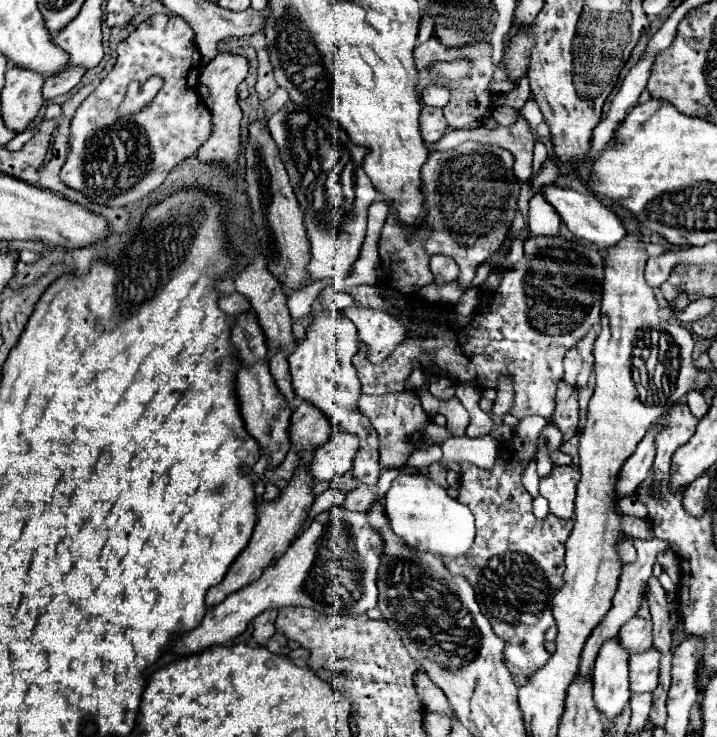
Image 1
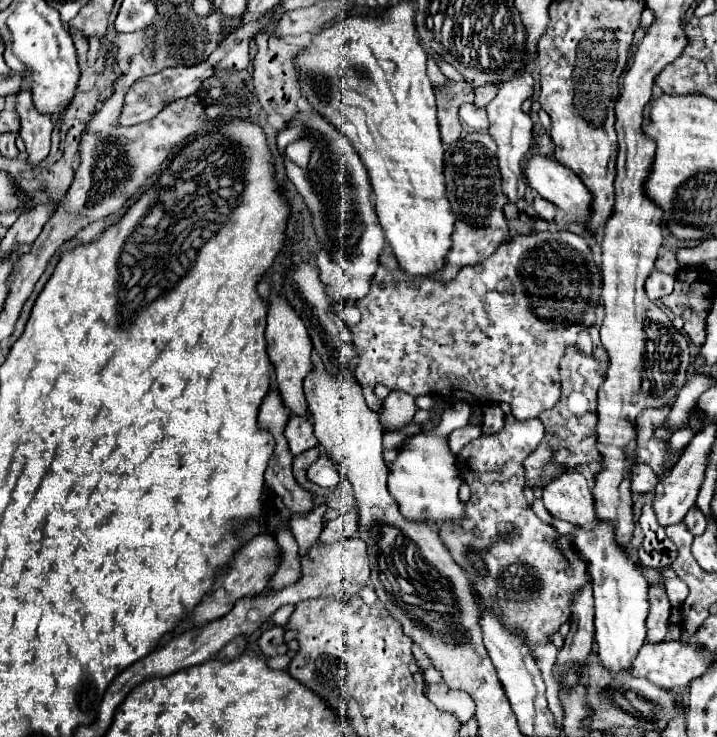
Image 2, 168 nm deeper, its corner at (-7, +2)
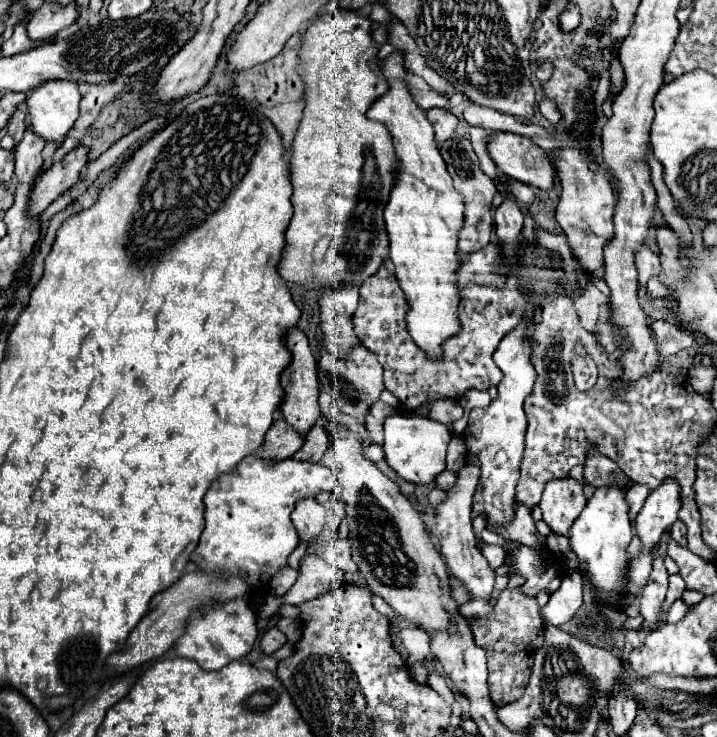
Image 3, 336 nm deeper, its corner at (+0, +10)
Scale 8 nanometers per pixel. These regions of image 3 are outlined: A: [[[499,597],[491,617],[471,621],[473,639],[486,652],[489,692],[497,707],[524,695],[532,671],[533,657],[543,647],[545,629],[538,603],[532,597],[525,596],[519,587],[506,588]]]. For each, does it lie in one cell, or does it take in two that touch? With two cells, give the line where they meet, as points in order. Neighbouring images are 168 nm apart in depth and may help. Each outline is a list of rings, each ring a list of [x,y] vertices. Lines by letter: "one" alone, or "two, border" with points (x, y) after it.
A: one

